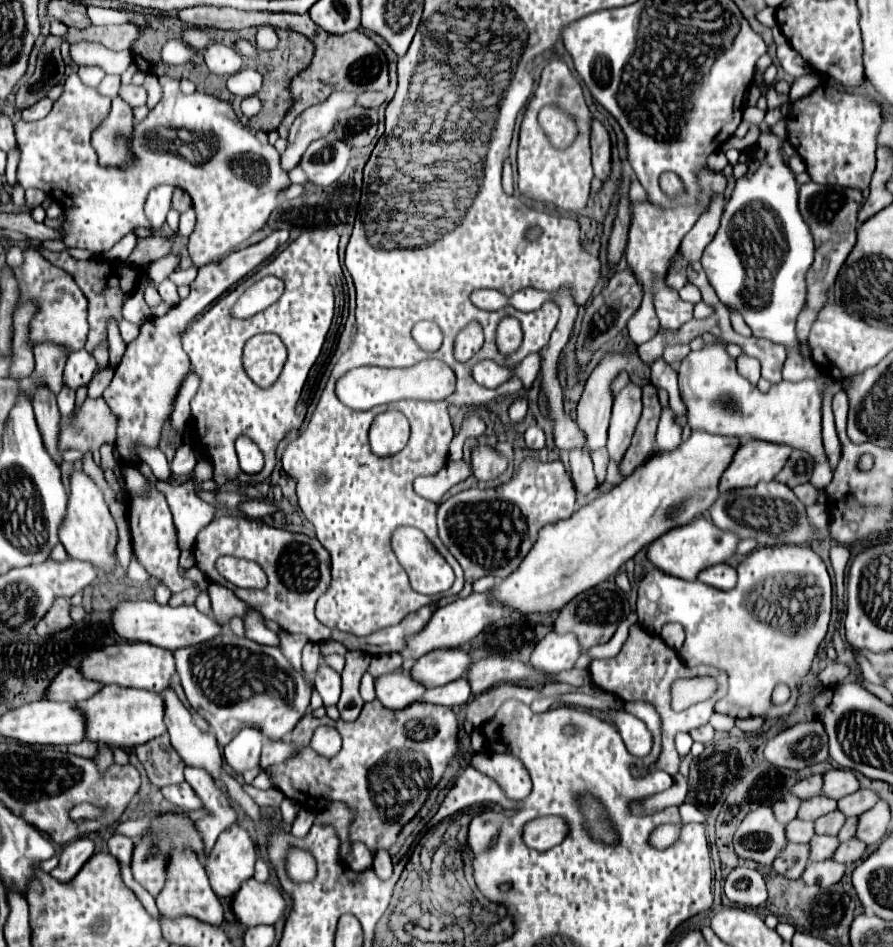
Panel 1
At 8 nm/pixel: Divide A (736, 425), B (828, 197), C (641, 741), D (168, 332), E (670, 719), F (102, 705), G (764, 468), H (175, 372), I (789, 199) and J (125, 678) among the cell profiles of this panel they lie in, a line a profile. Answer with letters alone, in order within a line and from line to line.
A
B
C
D H
E
F
G
I
J

